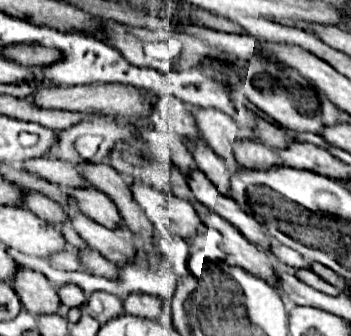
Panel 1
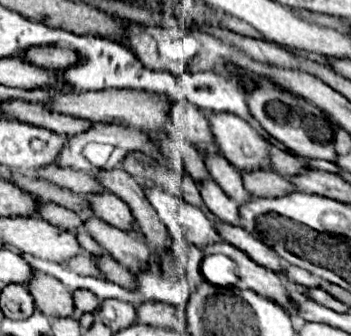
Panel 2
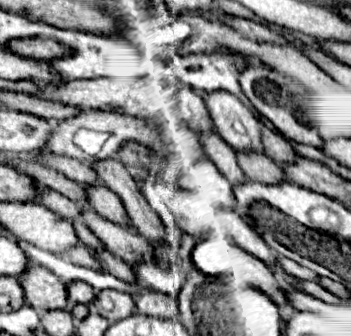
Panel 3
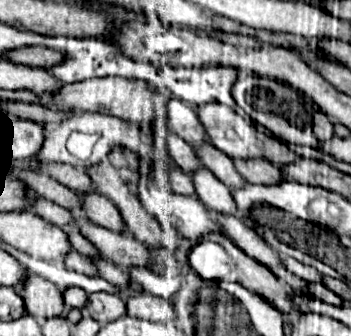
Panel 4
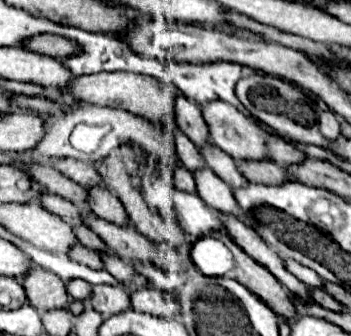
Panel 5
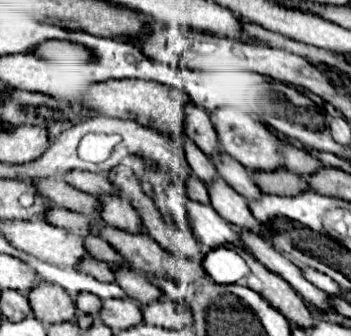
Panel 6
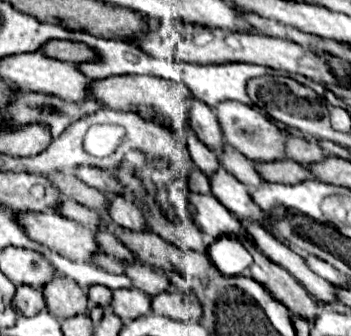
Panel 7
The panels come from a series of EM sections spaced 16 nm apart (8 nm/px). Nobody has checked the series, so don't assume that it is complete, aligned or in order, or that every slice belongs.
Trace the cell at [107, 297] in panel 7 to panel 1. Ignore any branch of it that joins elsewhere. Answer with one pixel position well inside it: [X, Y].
[72, 296]

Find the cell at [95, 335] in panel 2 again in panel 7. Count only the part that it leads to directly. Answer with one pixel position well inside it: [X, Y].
[106, 333]

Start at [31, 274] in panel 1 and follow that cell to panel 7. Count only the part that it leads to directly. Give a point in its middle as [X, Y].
[65, 300]

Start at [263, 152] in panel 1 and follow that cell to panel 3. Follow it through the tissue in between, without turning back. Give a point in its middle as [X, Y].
[255, 167]

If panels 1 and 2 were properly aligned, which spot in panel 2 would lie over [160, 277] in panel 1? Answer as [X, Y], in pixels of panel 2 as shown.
[173, 283]

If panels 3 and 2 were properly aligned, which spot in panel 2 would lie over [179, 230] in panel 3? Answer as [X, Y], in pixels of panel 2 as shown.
[187, 243]

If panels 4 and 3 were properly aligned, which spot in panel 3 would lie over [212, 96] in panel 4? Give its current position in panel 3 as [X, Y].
[220, 84]

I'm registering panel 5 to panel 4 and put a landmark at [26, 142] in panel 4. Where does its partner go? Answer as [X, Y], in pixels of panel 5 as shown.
[27, 135]

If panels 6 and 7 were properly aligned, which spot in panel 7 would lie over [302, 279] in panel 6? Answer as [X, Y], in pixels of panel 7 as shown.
[304, 268]

